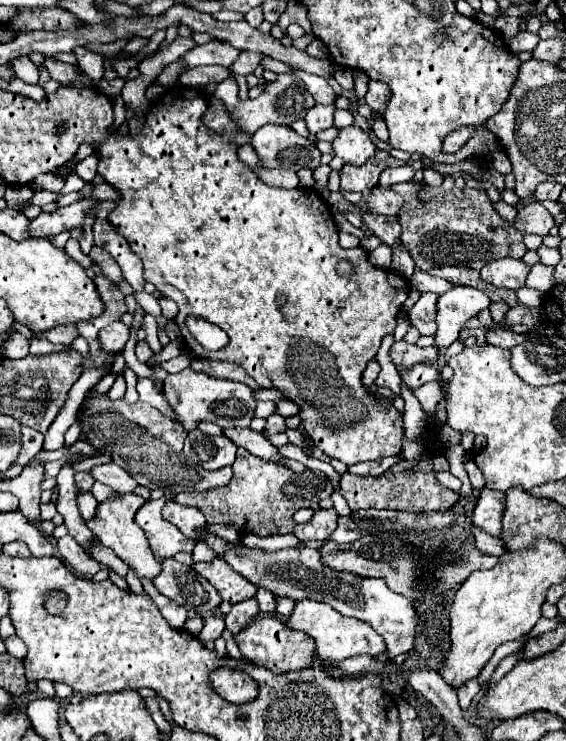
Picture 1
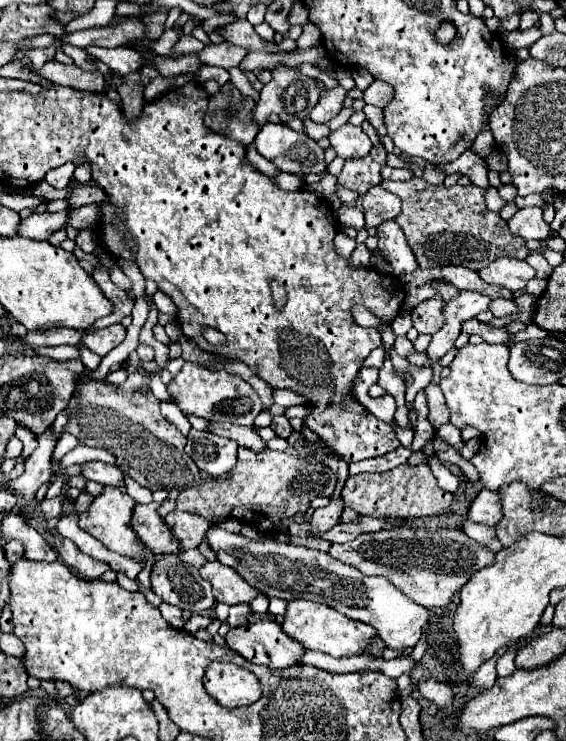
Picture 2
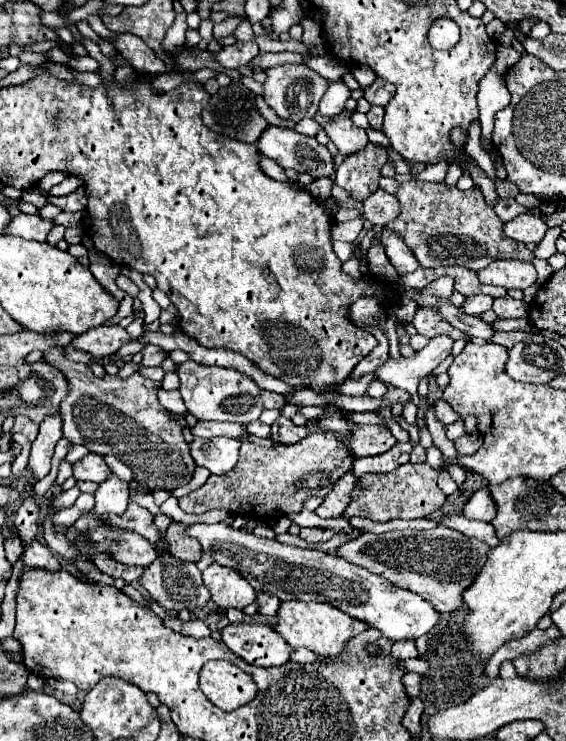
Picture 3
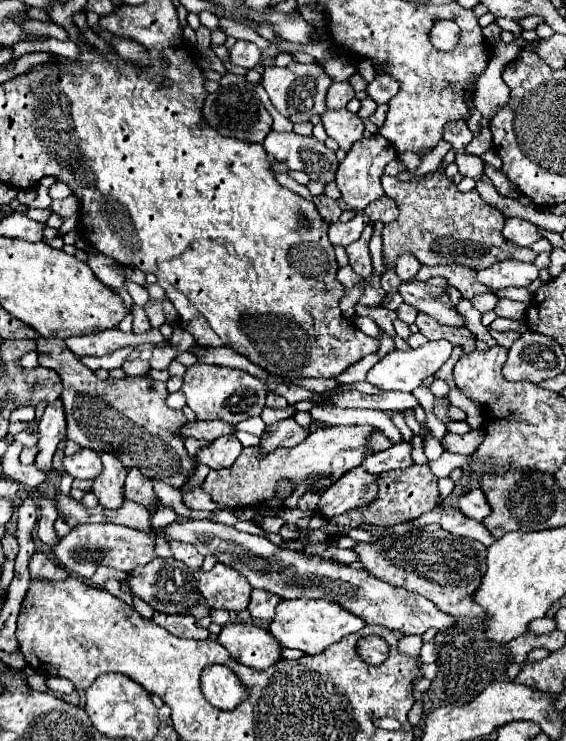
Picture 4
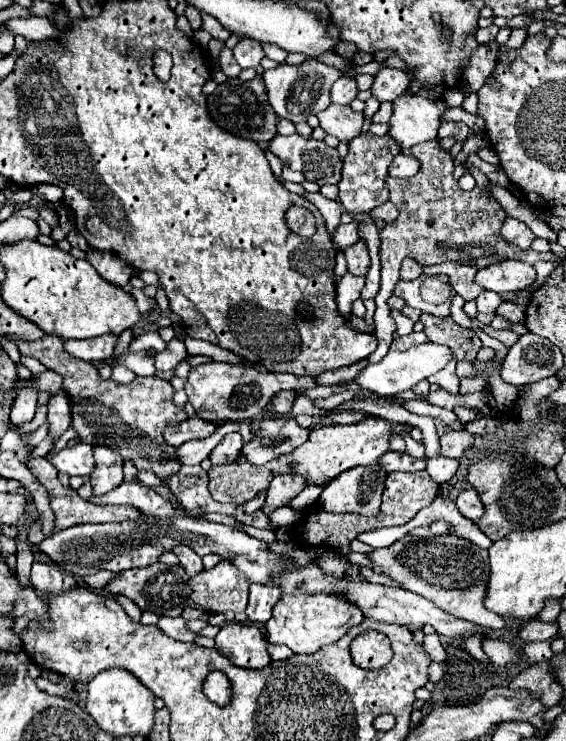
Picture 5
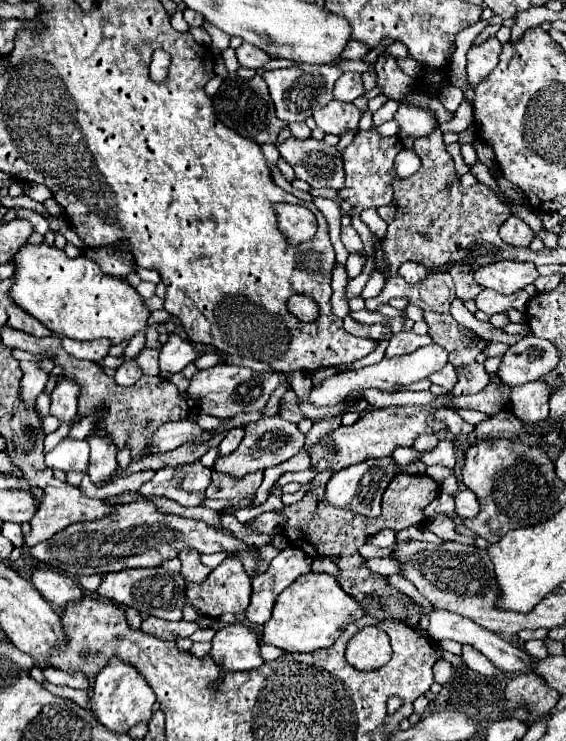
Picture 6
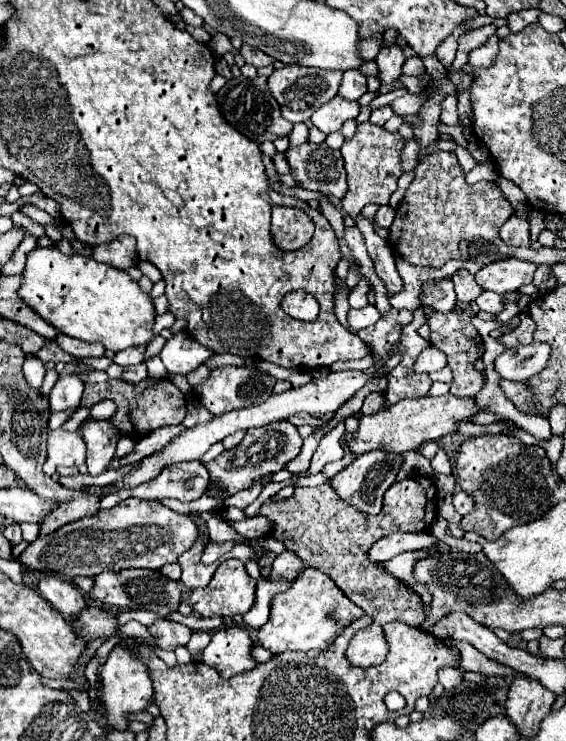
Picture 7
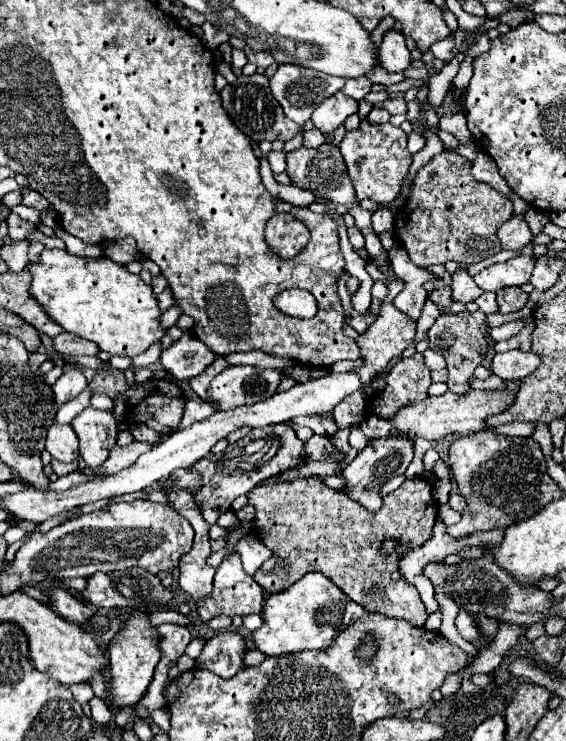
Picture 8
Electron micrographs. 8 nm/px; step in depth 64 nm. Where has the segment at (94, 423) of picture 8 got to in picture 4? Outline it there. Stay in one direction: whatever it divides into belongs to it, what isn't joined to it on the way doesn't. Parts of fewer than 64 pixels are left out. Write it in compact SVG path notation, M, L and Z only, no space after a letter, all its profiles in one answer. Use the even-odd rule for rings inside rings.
M100 454L104 472L100 478L94 480L92 492L96 494L102 508L120 508L124 504L124 480L126 480L126 468L116 460L112 454Z

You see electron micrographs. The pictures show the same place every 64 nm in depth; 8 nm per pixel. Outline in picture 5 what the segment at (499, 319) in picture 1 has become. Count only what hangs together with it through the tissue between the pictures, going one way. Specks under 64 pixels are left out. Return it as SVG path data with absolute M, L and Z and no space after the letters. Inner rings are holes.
M502 302L496 310L496 314L504 316L510 322L524 322L524 312L526 312L526 306L520 306L514 302Z

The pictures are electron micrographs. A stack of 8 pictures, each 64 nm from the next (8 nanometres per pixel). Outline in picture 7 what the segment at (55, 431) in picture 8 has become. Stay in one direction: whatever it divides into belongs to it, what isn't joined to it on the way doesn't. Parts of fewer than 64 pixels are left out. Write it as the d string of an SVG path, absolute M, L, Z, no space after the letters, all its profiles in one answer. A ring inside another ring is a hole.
M62 428L52 430L48 440L48 458L44 472L52 476L58 466L76 466L80 468L86 462L86 444L76 432L64 432Z

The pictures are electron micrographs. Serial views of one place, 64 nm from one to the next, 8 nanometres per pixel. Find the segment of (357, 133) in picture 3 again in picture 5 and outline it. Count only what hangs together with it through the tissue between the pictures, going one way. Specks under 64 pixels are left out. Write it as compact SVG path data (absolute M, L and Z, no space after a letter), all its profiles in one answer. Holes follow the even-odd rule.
M330 104L324 112L318 114L318 120L326 134L332 134L340 142L348 144L352 138L360 136L364 116L360 112L354 112L350 106Z

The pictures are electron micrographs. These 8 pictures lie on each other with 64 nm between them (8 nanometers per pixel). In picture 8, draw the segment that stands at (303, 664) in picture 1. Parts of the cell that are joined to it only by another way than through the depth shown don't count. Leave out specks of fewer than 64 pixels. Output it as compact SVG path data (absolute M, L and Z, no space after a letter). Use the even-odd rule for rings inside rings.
M218 632L206 642L196 664L218 674L220 678L232 678L242 668L246 668L244 654L246 640L238 632Z

